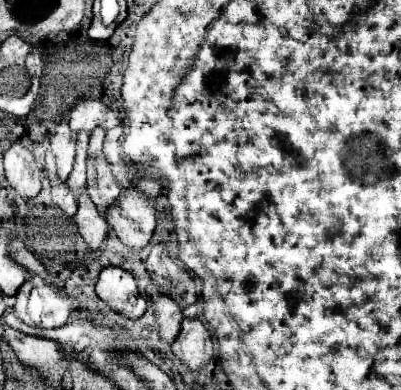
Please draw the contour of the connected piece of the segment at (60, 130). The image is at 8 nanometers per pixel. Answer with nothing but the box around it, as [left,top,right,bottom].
[51,118,77,182]

